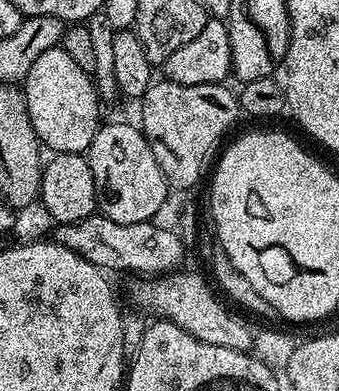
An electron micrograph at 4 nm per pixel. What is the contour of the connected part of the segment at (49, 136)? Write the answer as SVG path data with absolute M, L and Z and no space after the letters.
M63 48L43 51L31 71L27 71L23 82L25 106L31 127L38 141L46 150L53 153L84 154L91 139L95 139L102 124L101 108L96 84L90 73L83 71L71 55Z

